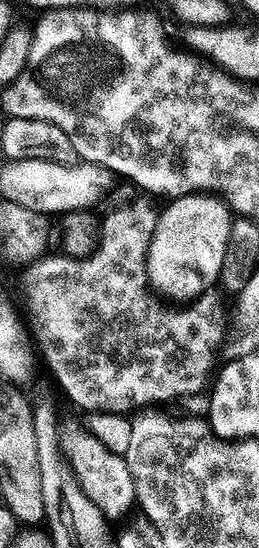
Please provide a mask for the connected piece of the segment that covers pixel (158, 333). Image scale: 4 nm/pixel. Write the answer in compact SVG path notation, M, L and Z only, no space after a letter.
M151 199L148 200L136 200L133 204L124 204L121 208L114 209L105 220L102 220L100 242L85 260L75 260L72 256L63 254L57 254L57 256L45 254L40 259L33 260L23 269L24 277L20 280L21 286L24 287L25 309L23 308L23 311L26 313L26 324L30 329L31 339L34 341L43 363L44 360L48 363L53 378L60 383L61 390L68 395L69 402L77 404L80 408L85 408L85 413L88 414L94 412L128 414L131 413L131 408L140 408L143 404L156 404L159 400L176 400L180 395L184 396L186 384L195 383L197 380L203 380L208 384L210 380L209 371L212 368L212 358L216 354L216 343L219 342L220 334L224 328L224 304L220 301L221 293L219 291L216 293L216 290L203 292L187 306L177 307L180 308L177 312L172 309L175 307L165 306L150 293L148 272L144 269L144 259L148 253L148 238L152 235L156 225L158 208L157 205L151 204L151 202L153 203Z

